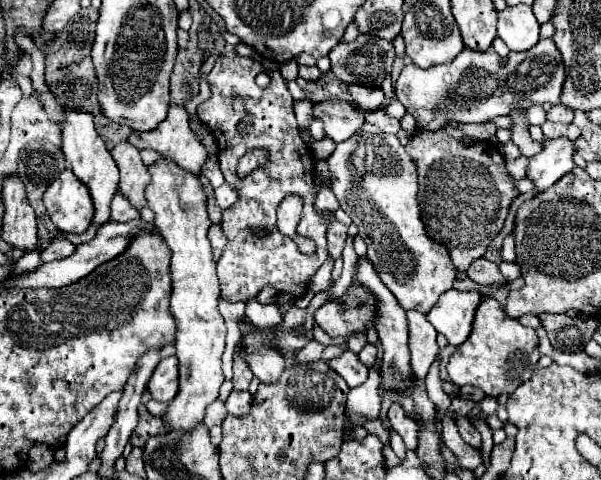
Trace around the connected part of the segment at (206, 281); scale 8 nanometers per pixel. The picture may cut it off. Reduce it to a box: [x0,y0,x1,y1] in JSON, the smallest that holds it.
[146,157,226,431]

